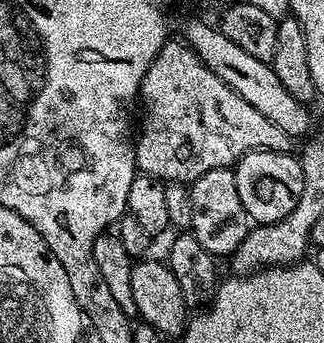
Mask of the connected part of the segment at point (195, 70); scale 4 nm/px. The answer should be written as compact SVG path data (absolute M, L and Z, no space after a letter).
M167 41L142 81L140 107L146 115L142 118L142 131L136 134L136 166L141 173L157 178L163 184L189 184L204 176L204 172L233 167L245 154L254 150L286 152L291 149L292 140L288 135L280 132L272 120L264 120L248 100L240 100L240 96L236 96L220 76L212 73L195 56L189 45L179 42Z

